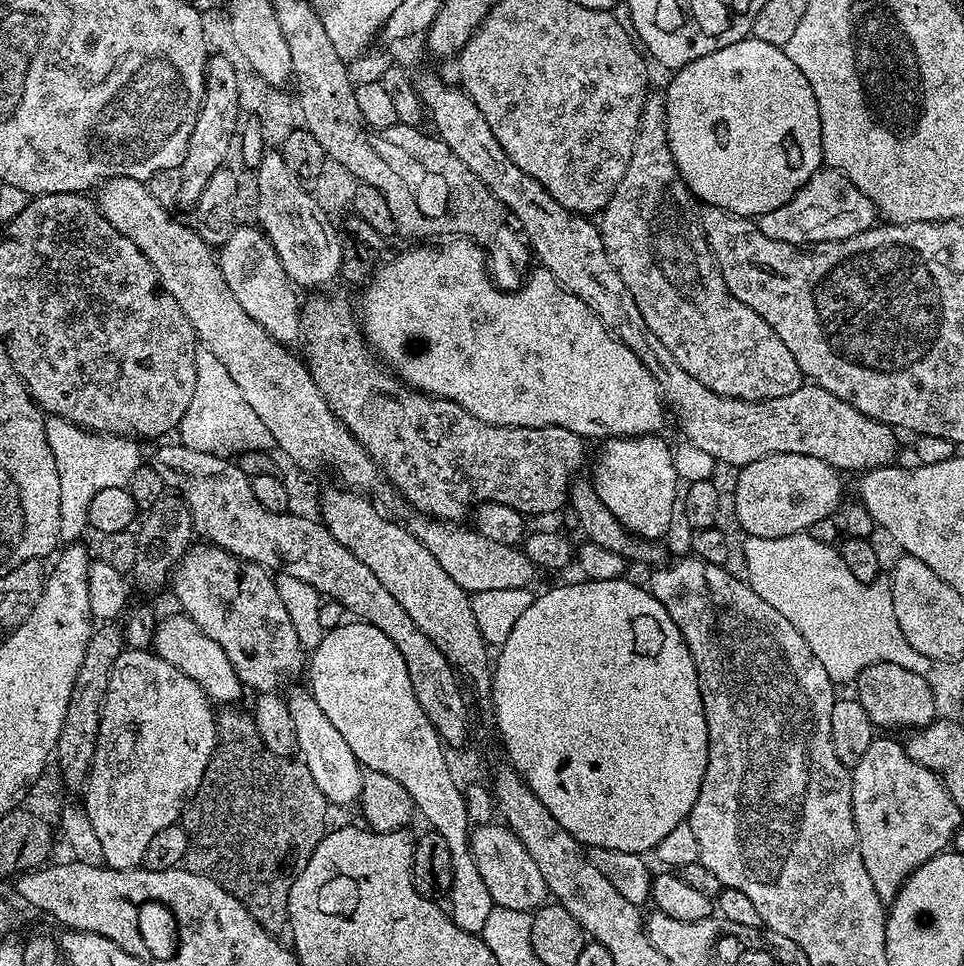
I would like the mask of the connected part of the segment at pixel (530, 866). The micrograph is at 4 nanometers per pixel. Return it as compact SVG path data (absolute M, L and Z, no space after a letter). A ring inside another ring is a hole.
M493 822L475 825L468 837L468 845L472 848L474 860L478 862L478 874L482 874L482 882L486 882L486 890L490 890L490 898L495 907L531 913L549 899L548 887L542 878L542 873L538 871L534 858L530 858L526 846L522 846L522 842L518 842L516 835L503 823Z

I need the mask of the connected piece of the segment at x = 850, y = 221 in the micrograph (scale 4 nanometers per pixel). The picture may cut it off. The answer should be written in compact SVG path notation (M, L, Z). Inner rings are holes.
M827 166L814 173L778 210L758 217L762 234L778 242L790 242L801 246L825 244L828 240L845 240L864 232L877 223L878 213L875 205L854 186L841 172Z

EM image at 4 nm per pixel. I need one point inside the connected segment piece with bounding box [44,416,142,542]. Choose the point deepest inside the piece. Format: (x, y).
(86, 462)

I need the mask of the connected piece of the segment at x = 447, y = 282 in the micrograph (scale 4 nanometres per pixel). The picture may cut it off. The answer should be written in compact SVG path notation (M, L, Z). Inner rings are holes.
M420 242L417 248L408 248L397 256L392 256L388 261L381 263L375 272L363 285L364 293L358 300L358 312L362 317L364 337L378 353L379 359L385 365L391 366L396 375L405 384L416 388L420 392L427 392L429 396L441 396L447 400L458 402L462 410L470 410L474 418L482 418L482 422L490 422L494 426L510 426L511 428L545 428L553 424L559 428L570 430L574 434L591 438L611 438L614 436L651 436L659 433L666 416L666 401L660 391L658 382L642 366L642 362L620 340L609 332L605 326L574 294L570 294L544 267L540 266L525 279L517 292L502 292L492 283L488 274L486 261L483 255L467 256L460 244L444 244L435 248L432 242Z

